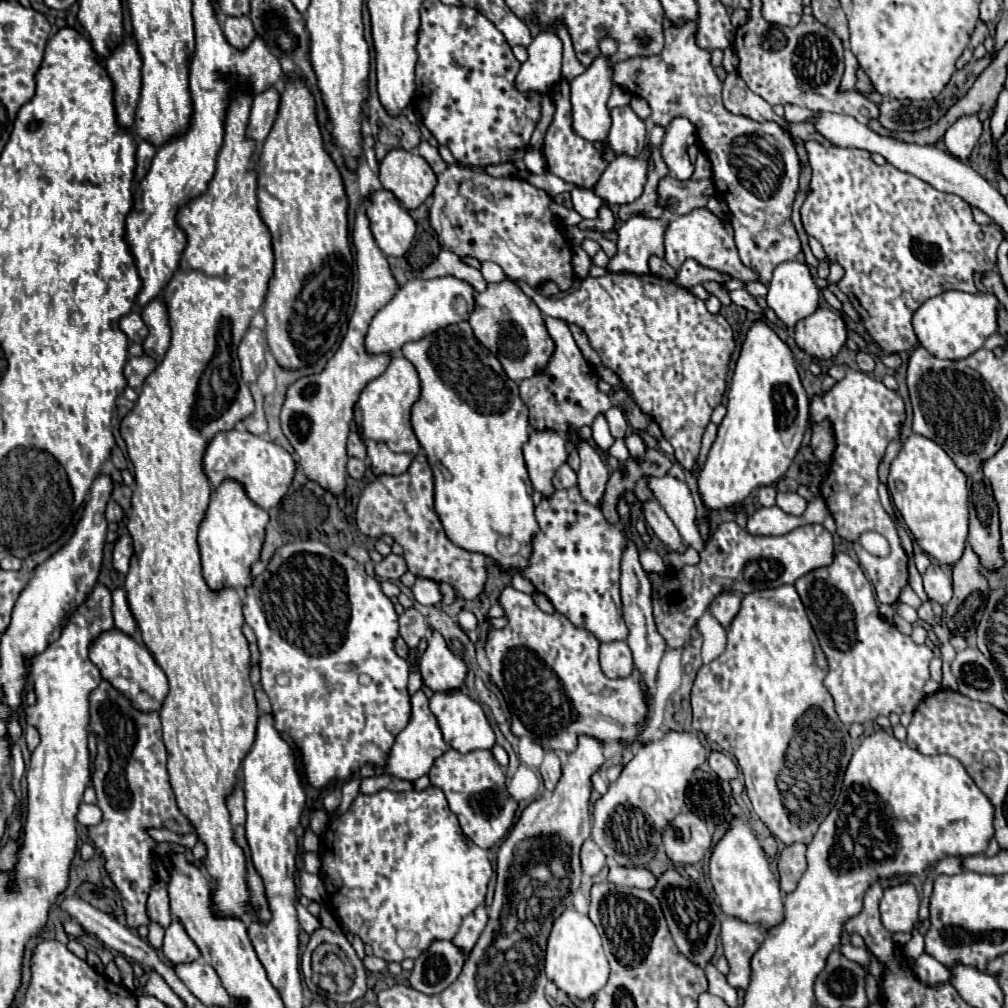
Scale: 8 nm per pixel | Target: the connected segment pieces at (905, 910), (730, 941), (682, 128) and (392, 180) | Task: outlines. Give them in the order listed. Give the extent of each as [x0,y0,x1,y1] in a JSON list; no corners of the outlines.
[[881,884,919,932],[721,918,765,988],[661,118,697,180],[379,150,435,210]]

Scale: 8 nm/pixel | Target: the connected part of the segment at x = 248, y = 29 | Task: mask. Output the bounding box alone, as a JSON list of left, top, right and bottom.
[223,16,255,50]

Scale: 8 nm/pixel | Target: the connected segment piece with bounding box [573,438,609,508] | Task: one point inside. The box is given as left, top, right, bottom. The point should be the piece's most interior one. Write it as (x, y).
(593, 474)

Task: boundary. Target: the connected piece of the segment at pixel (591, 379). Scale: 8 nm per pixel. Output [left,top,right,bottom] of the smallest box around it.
[519,318,613,434]

